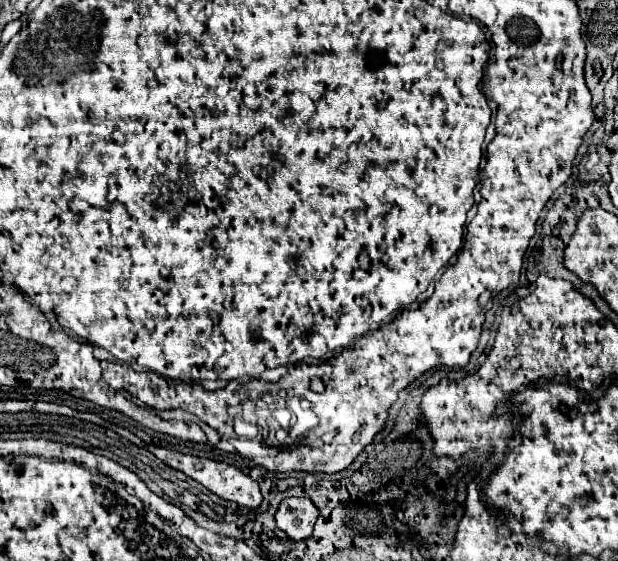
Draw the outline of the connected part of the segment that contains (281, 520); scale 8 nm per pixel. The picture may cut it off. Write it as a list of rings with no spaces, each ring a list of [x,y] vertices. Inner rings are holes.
[[[285,498],[275,514],[275,524],[291,540],[305,540],[313,532],[319,510],[309,498]]]

